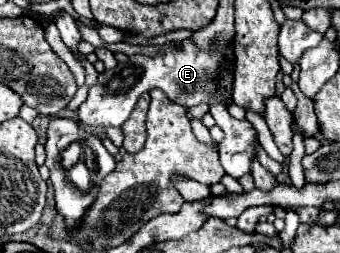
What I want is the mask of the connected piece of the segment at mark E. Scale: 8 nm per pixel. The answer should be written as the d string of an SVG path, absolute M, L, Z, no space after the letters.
M189 40L183 42L183 48L167 48L155 56L131 56L127 62L119 62L113 70L105 70L99 74L97 82L89 88L87 100L77 110L77 120L81 126L91 130L105 130L109 126L121 126L133 112L141 94L161 88L169 100L191 108L201 102L211 104L211 96L219 102L225 102L223 94L215 86L215 74L219 70L219 58L209 56Z

